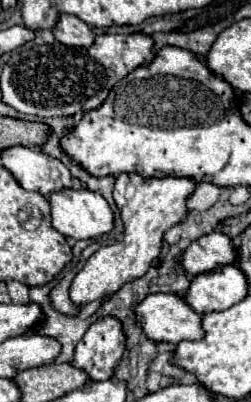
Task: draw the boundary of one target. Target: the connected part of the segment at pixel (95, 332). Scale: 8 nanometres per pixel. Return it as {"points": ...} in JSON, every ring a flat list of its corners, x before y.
{"points":[[105,316,95,320,75,348,73,366,85,370,91,380,109,380,127,348,121,320]]}

